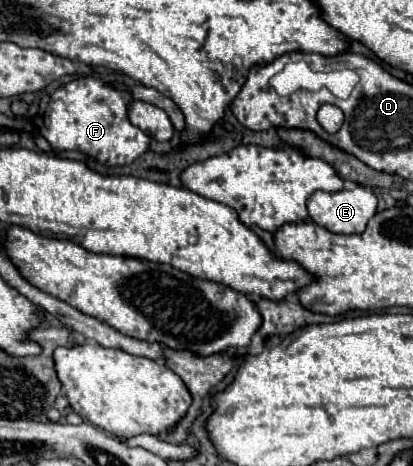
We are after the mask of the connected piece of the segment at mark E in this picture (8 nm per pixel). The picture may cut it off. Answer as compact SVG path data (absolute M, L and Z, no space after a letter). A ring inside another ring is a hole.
M355 187L353 191L317 191L307 201L309 217L331 233L363 233L375 215L377 197L371 189Z

